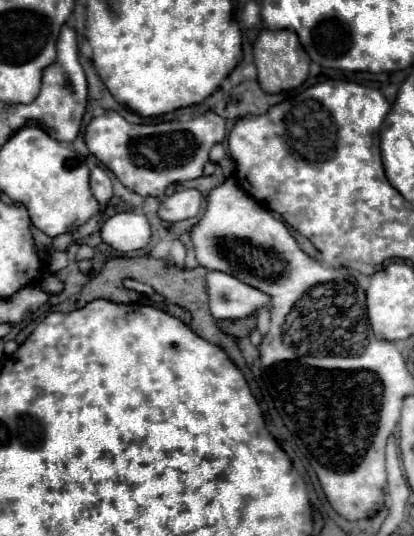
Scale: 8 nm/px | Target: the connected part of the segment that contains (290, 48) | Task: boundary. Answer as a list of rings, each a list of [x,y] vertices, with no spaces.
[[[262,29],[254,41],[254,65],[258,69],[258,83],[266,93],[280,93],[302,85],[308,77],[310,57],[298,41],[294,31],[272,31]]]

